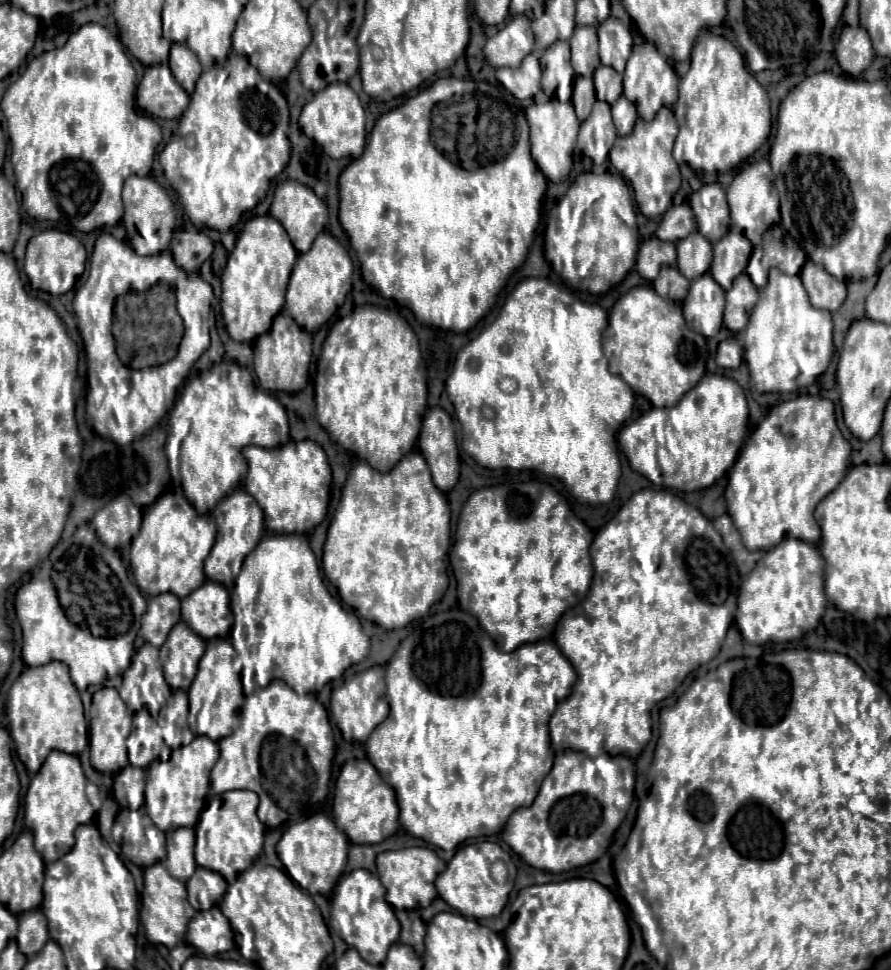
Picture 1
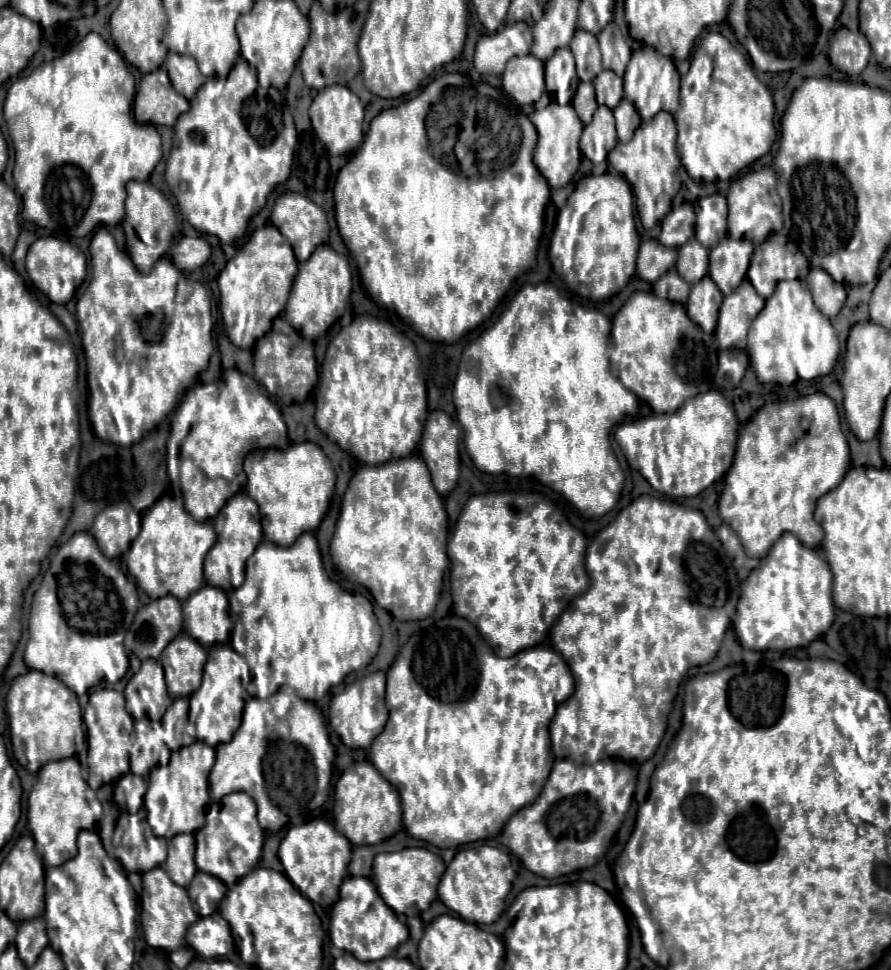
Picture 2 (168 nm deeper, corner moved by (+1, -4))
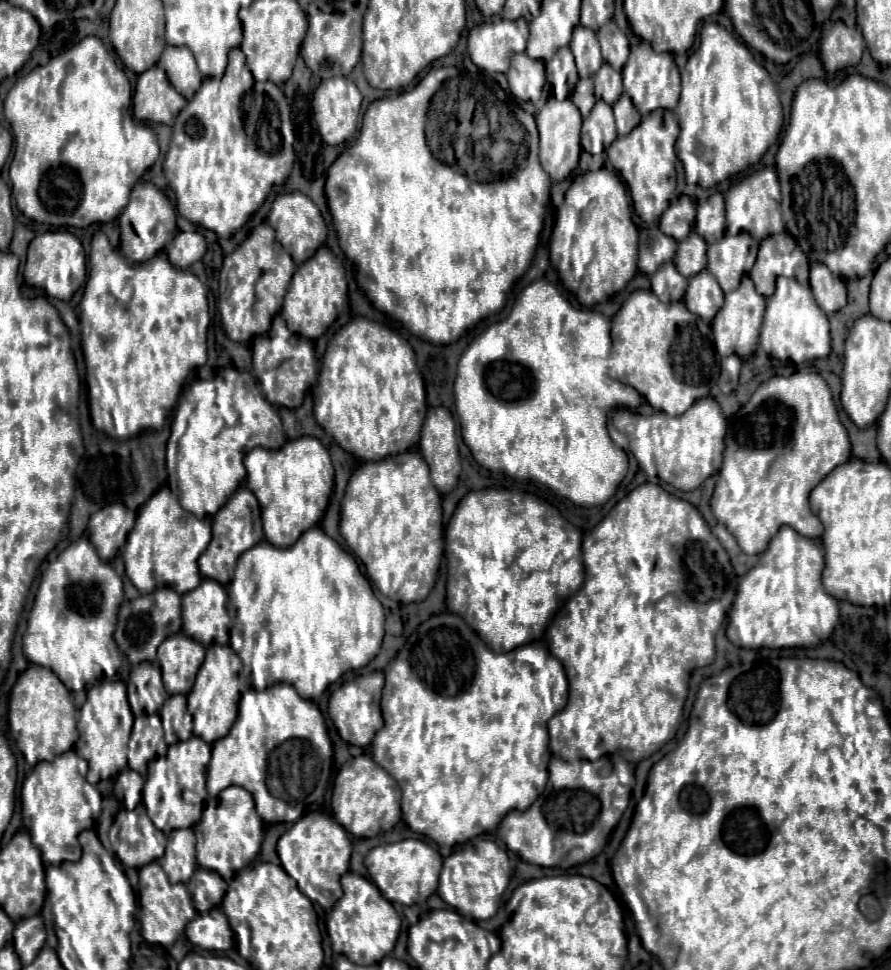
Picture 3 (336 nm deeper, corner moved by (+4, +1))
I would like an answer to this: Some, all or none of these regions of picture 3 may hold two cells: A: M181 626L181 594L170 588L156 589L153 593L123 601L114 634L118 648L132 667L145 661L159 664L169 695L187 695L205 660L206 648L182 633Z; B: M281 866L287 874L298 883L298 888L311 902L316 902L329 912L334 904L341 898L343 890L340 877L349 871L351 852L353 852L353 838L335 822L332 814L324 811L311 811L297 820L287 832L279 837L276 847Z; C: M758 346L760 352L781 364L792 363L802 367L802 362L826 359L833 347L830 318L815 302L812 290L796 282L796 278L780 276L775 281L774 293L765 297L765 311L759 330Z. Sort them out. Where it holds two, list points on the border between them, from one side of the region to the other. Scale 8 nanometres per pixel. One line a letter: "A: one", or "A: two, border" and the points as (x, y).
A: two, border (180, 631), (169, 635), (157, 646), (155, 661)
B: one
C: one

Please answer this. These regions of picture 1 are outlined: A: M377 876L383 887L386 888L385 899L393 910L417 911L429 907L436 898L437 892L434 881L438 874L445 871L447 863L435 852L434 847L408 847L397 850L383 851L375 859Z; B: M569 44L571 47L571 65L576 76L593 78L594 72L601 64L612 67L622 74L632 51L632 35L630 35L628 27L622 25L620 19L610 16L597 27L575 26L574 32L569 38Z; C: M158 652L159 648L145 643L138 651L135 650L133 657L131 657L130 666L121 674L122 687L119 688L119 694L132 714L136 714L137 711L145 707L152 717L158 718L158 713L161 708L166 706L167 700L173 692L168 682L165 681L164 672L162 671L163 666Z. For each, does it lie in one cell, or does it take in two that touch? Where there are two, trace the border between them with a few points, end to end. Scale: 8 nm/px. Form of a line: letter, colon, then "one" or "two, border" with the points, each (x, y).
A: one
B: two, border (597, 27), (598, 58), (601, 63)
C: one

